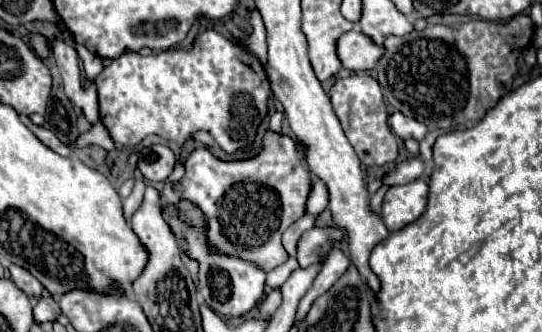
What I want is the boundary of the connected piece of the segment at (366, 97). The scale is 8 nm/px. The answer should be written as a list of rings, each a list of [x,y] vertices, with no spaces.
[[[348,76],[338,78],[328,92],[334,112],[344,128],[346,138],[354,146],[360,162],[364,166],[386,166],[396,162],[398,142],[388,126],[388,110],[382,98],[382,88],[372,76]]]

